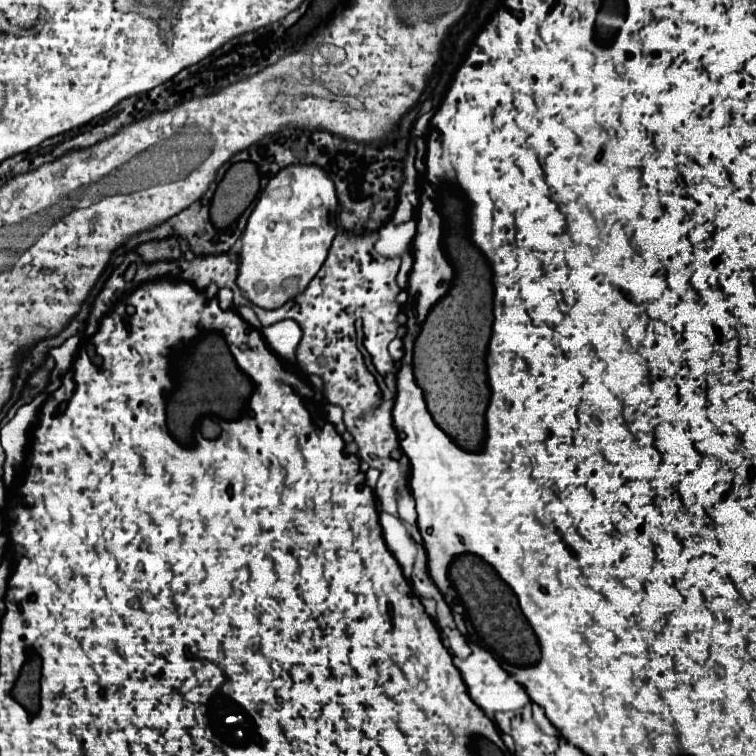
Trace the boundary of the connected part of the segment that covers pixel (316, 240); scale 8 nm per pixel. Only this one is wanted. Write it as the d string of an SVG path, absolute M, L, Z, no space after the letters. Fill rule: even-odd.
M294 163L268 181L244 229L236 279L254 305L282 307L308 287L338 233L336 209L336 187L322 167Z

